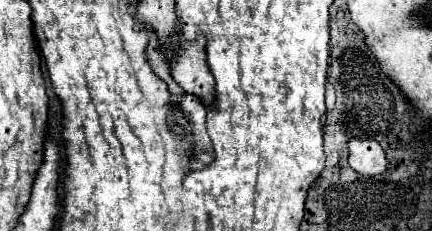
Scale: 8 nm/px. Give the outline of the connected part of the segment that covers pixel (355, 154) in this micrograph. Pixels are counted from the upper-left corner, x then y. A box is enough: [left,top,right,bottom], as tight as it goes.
[349,137,387,175]

